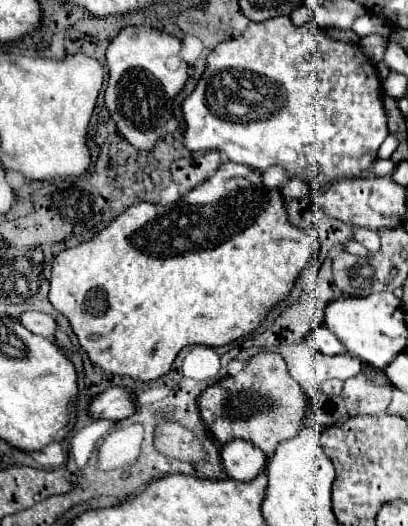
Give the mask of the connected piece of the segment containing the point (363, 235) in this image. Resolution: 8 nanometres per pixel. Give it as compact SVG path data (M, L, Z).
M353 227L353 239L363 243L369 251L377 251L379 249L379 233L373 229L365 229L365 227Z

